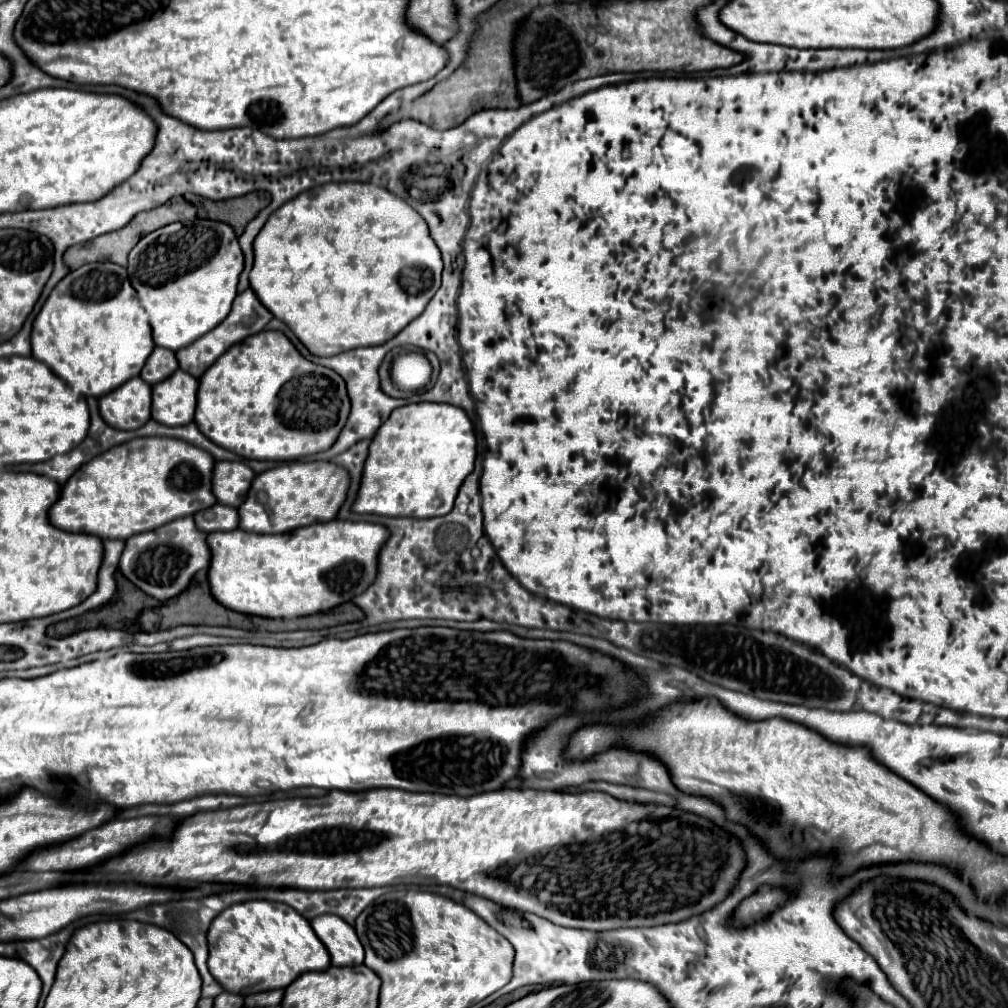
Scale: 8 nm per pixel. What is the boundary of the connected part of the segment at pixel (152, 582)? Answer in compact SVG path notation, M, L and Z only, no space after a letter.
M185 516L157 530L135 534L133 538L129 538L125 552L121 556L121 572L145 594L157 600L169 600L187 590L193 576L199 570L207 568L209 562L211 550L207 546L207 534L195 526L193 516Z

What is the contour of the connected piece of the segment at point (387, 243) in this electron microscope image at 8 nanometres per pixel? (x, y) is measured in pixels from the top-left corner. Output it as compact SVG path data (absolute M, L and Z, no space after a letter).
M331 182L325 186L315 186L313 190L301 192L297 198L289 200L287 204L283 204L279 210L275 210L269 216L269 220L257 234L253 248L255 248L255 264L249 274L253 292L257 294L261 304L265 304L275 314L275 318L283 320L295 332L295 336L307 346L307 350L315 356L335 356L335 354L347 352L351 348L385 344L425 310L425 306L429 304L429 300L435 296L435 292L441 286L441 270L443 270L441 252L429 234L427 222L405 200L401 200L393 192L389 192L381 186L375 186L375 184L361 184L361 182L337 182L335 184L335 182Z

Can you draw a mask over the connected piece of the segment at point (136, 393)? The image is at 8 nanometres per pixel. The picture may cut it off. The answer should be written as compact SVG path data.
M131 378L99 400L99 412L117 430L137 430L151 418L151 386Z

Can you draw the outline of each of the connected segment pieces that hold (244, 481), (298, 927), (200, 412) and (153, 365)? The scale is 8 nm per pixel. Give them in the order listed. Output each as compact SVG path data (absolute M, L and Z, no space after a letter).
M217 462L213 470L213 494L219 504L239 508L251 488L255 472L243 462Z
M249 900L229 906L211 922L207 966L223 990L247 996L261 990L287 988L303 972L327 970L331 958L309 920L291 906L269 900Z
M263 330L231 346L199 380L195 424L219 446L253 460L297 460L333 446L349 416L349 396L341 376L335 370L319 366L291 344L277 330Z
M155 348L141 370L141 378L153 386L153 384L169 378L169 374L173 374L177 368L179 368L179 362L177 362L173 350Z

